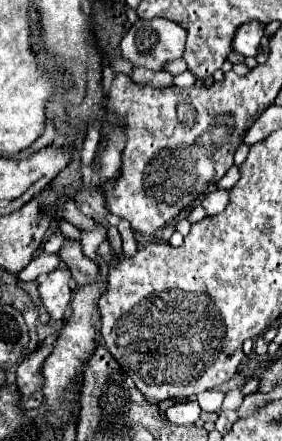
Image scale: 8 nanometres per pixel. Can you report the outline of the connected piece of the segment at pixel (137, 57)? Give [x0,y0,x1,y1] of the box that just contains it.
[121,19,187,71]

